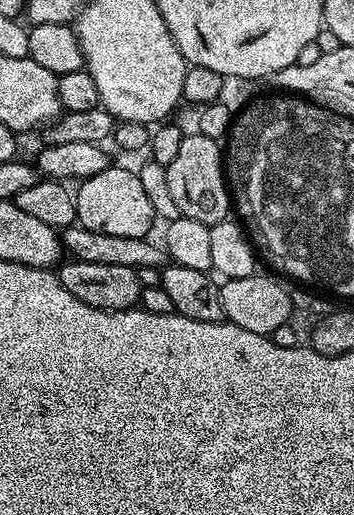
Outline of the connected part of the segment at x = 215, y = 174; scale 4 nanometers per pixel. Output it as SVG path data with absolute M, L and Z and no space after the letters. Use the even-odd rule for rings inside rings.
M201 134L193 135L183 135L176 158L172 158L172 162L166 165L168 190L181 215L196 218L196 222L218 224L232 212L232 196L224 175L224 152L219 141Z

